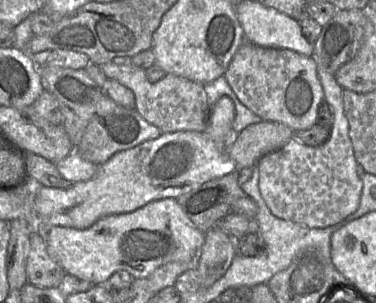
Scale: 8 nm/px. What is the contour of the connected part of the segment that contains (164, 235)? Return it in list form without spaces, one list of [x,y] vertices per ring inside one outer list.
[[[166,198],[147,203],[143,207],[132,212],[105,216],[96,221],[92,226],[85,229],[52,226],[44,231],[44,238],[47,245],[47,251],[50,257],[53,260],[55,260],[65,270],[67,274],[76,276],[83,280],[88,280],[91,283],[98,285],[98,284],[106,284],[109,277],[118,270],[127,271],[134,279],[142,279],[148,278],[158,267],[163,266],[169,262],[184,262],[184,263],[196,262],[202,250],[203,244],[205,242],[205,233],[197,229],[191,223],[191,221],[188,219],[188,217],[186,216],[183,209],[178,204],[175,198]]]

